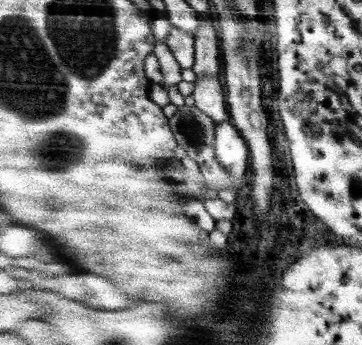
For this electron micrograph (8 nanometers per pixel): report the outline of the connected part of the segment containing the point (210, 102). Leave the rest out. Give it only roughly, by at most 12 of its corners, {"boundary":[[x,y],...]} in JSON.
{"boundary":[[196,77],[194,106],[215,121],[229,119],[218,78]]}

